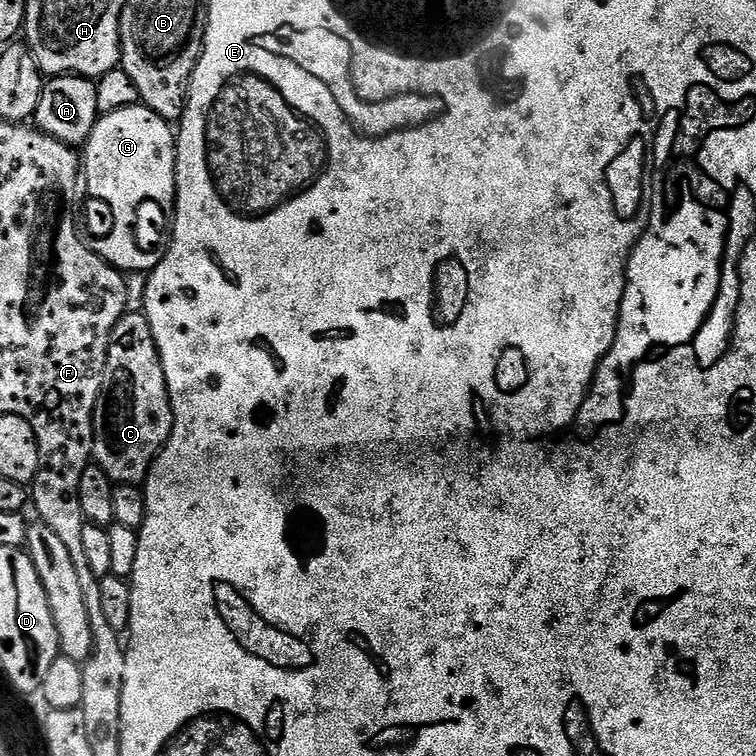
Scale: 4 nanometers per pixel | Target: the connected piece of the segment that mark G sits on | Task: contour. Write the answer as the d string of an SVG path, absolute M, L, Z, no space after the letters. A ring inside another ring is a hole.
M140 104L103 113L100 119L96 121L94 130L88 135L88 141L82 145L82 184L83 187L88 187L88 196L92 199L88 204L89 210L97 212L100 216L108 215L108 228L104 228L104 220L100 216L92 216L88 220L89 233L87 232L87 235L89 237L91 237L90 235L93 236L93 240L90 240L92 251L99 254L107 264L114 265L115 268L120 269L125 274L131 274L131 272L147 274L153 268L156 268L158 262L162 262L169 244L172 243L172 222L176 218L176 137L173 125L162 119L154 110Z

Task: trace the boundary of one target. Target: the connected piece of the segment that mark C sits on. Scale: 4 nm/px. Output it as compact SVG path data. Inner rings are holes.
M129 310L114 326L104 385L94 410L94 446L92 459L109 476L113 485L143 485L152 463L172 436L174 414L172 400L166 400L166 374L143 311Z

